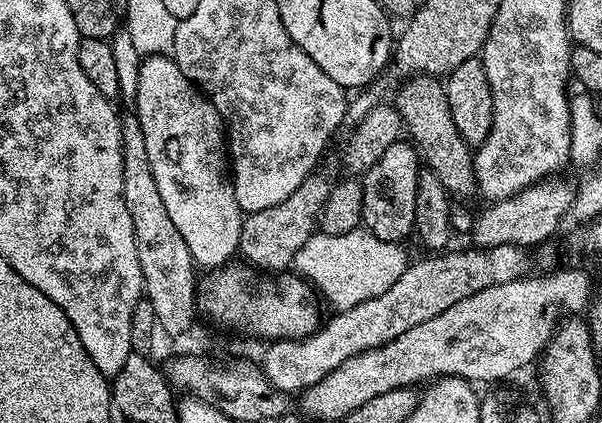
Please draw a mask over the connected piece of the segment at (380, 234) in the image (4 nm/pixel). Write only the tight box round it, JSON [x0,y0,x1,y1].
[362,140,421,243]

